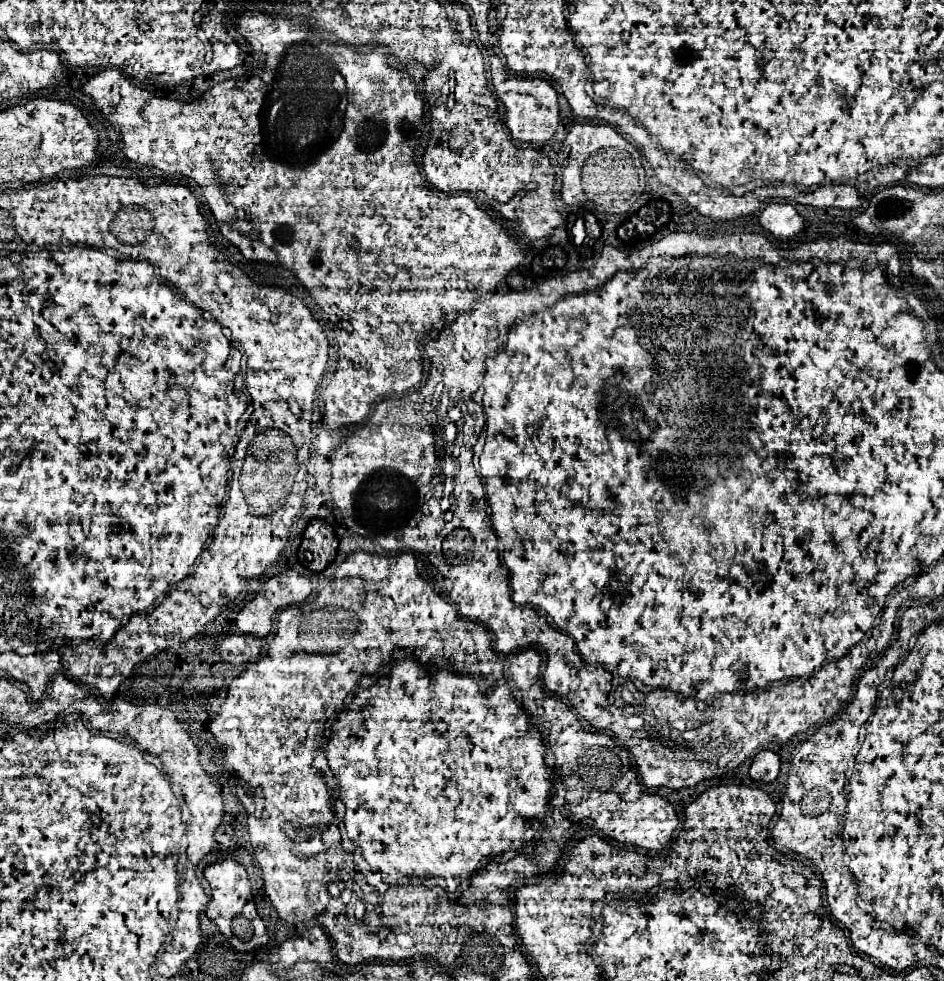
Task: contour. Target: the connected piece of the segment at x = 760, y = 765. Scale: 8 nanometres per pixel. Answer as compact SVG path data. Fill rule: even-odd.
M765 750L753 758L751 768L749 768L749 776L755 782L773 782L779 774L779 764L781 764L779 756Z

